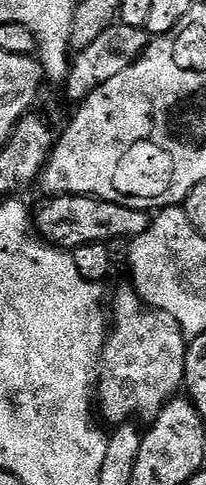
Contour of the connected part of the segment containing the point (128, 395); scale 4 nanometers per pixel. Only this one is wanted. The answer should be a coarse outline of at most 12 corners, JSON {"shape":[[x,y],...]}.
{"shape":[[132,286],[111,299],[95,388],[110,425],[182,390],[186,336]]}

